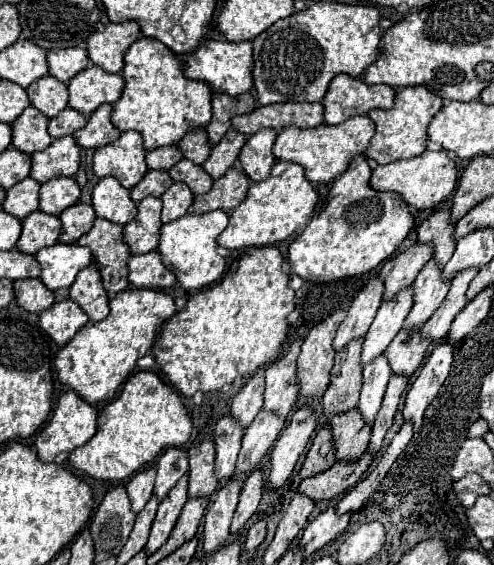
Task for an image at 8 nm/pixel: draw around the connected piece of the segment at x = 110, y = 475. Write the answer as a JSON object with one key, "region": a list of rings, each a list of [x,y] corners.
{"region":[[[133,372],[121,392],[99,412],[95,436],[69,454],[73,468],[97,480],[127,480],[143,466],[151,464],[171,446],[183,446],[191,436],[193,424],[179,394],[155,372]]]}

